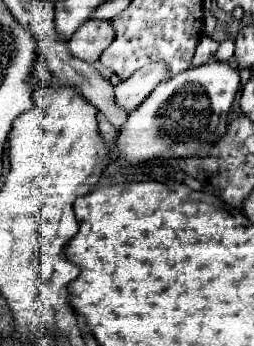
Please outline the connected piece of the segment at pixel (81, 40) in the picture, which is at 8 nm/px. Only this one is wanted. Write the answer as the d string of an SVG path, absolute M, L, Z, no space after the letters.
M89 19L73 33L67 45L73 57L85 63L95 63L111 41L113 41L113 29L109 29L109 21Z

